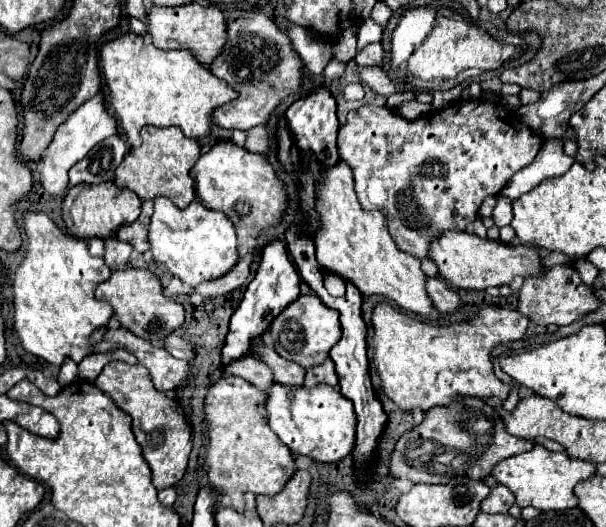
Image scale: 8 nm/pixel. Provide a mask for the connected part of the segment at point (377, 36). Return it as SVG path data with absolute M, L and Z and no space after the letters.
M370 17L364 18L359 26L357 52L367 44L381 40L381 28Z

